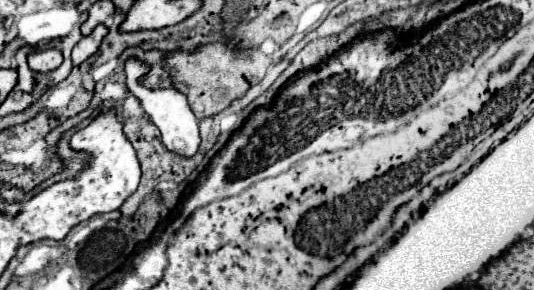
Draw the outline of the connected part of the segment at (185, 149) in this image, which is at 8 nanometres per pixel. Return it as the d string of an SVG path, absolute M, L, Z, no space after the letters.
M130 58L130 60L126 62L126 84L128 84L128 90L140 100L140 104L142 104L142 108L146 110L146 114L150 116L150 120L160 128L164 146L166 146L170 152L178 154L178 156L192 158L192 156L198 152L198 146L200 146L198 118L196 118L194 112L190 110L186 96L180 94L178 90L174 90L174 88L166 88L166 90L148 90L148 88L140 86L140 84L138 84L138 78L144 76L146 72L148 72L148 66L146 66L144 62Z

